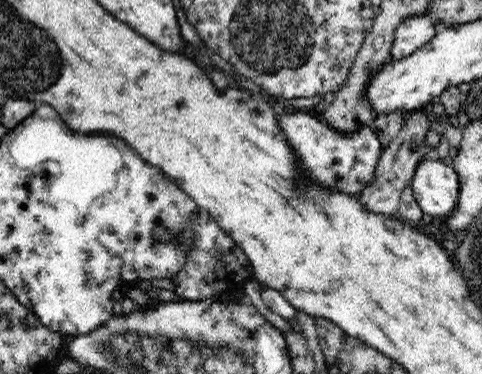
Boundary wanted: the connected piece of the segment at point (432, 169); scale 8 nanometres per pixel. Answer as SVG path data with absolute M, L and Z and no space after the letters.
M422 161L416 168L410 187L424 213L446 218L456 210L459 178L454 168L444 161Z

